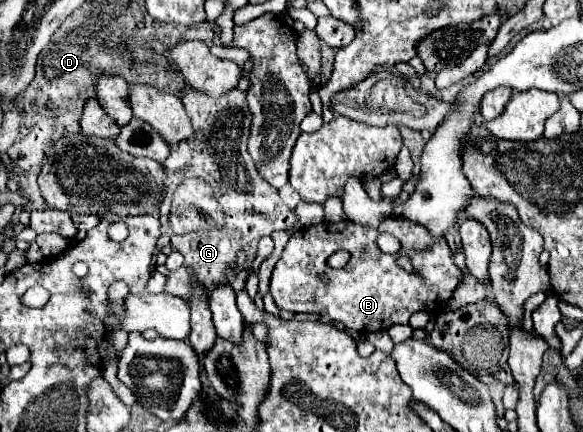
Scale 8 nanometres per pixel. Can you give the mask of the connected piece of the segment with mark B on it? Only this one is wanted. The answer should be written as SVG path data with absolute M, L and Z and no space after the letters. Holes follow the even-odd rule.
M385 217L379 227L369 227L353 221L319 223L309 229L297 231L283 249L271 277L271 295L275 303L293 313L327 315L331 321L359 333L387 331L393 325L407 325L409 317L417 311L429 311L433 305L441 307L449 301L455 289L463 283L463 271L451 263L451 249L447 241L431 241L421 225L401 221L401 217ZM389 233L399 239L401 249L383 253L377 247L377 237ZM423 241L423 243L419 243ZM419 247L427 247L419 251ZM337 251L351 251L351 259L343 269L327 267L327 257ZM399 257L409 257L411 265L421 271L423 281L397 265ZM327 277L325 279L321 279Z

